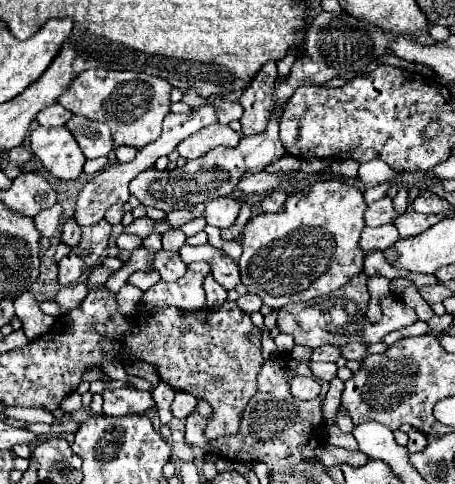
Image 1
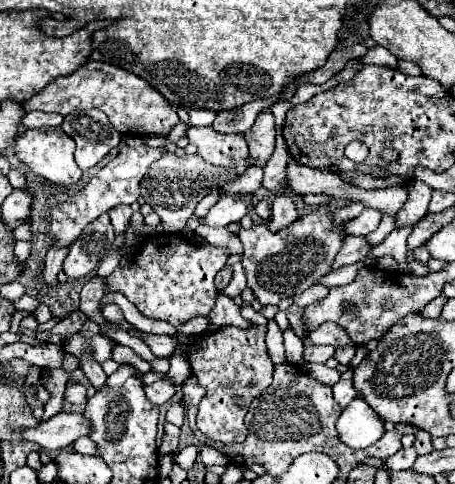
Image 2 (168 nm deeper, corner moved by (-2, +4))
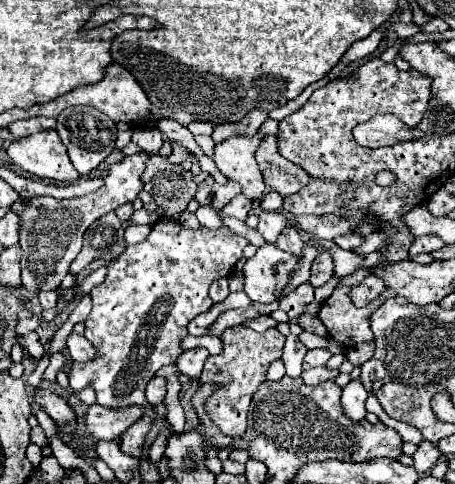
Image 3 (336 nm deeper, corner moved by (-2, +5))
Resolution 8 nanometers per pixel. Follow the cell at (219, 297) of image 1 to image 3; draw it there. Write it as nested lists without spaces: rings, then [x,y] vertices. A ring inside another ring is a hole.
[[[261,316],[261,318],[251,318],[251,320],[245,320],[243,326],[255,330],[255,332],[265,332],[269,328],[273,328],[277,322],[271,318],[271,316]]]

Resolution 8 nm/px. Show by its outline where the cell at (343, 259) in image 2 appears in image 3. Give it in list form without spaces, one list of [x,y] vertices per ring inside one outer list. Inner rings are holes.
[[[321,248],[319,250],[319,254],[317,254],[317,258],[313,260],[313,266],[311,266],[311,286],[315,286],[315,288],[319,288],[319,286],[323,286],[329,278],[331,278],[331,274],[333,274],[333,256],[331,256],[331,252],[329,250],[325,250],[325,248]]]

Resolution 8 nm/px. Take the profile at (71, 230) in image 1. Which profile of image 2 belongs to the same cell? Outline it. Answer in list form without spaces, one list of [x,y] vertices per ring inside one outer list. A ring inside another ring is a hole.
[[[63,247],[63,249],[49,249],[47,255],[45,255],[43,279],[45,279],[45,283],[47,283],[51,289],[55,289],[57,283],[59,283],[57,275],[59,275],[59,271],[63,269],[65,257],[67,257],[67,247]]]

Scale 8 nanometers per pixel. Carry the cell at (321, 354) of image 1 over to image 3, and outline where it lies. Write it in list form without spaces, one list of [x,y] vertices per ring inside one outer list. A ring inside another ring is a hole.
[[[317,348],[317,350],[309,350],[305,354],[305,360],[303,360],[303,370],[309,370],[309,368],[315,368],[315,366],[325,366],[327,360],[331,358],[333,354],[325,348]]]

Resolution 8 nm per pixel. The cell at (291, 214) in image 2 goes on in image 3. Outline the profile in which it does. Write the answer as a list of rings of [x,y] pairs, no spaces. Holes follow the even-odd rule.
[[[293,224],[285,226],[285,228],[281,230],[275,246],[279,246],[281,250],[287,250],[287,252],[293,252],[293,254],[301,254],[303,240],[301,240],[301,236],[299,236],[299,230],[297,230]]]

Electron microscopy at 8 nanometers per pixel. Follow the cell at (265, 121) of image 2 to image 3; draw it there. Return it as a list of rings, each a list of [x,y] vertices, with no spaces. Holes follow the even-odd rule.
[[[265,136],[261,140],[261,144],[257,146],[257,152],[255,152],[255,160],[259,164],[265,184],[271,190],[279,192],[281,196],[295,194],[295,192],[303,190],[313,180],[301,166],[285,160],[277,152],[275,136]]]

